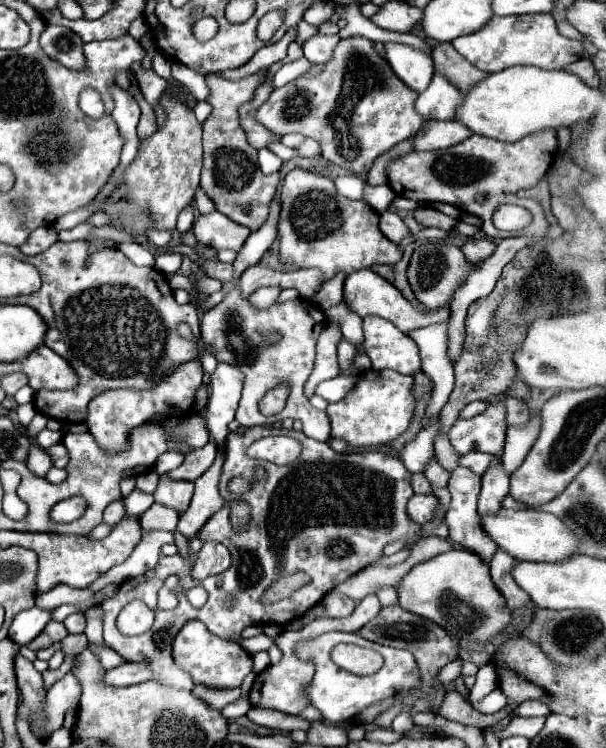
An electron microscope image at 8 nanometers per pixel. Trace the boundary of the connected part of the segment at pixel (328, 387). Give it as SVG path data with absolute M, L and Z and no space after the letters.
M339 374L333 380L321 382L317 386L315 394L323 396L327 402L337 402L337 400L343 400L347 396L347 390L351 390L351 386L355 386L355 378Z

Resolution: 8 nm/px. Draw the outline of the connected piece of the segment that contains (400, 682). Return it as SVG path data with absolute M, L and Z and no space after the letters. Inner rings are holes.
M327 632L321 634L315 640L309 640L305 644L305 660L313 660L315 666L315 676L313 680L307 684L307 696L309 702L321 712L323 720L329 724L343 724L347 720L353 720L355 716L359 716L369 704L381 702L389 696L395 696L397 692L409 692L411 688L415 688L419 684L419 670L415 664L415 658L411 652L407 650L397 650L397 648L389 648L389 646L381 646L375 642L369 642L365 638L361 638L357 632ZM339 642L347 642L347 644L357 644L363 648L373 648L377 652L383 654L385 664L379 672L375 672L373 676L355 676L347 670L341 670L337 664L331 662L329 652L333 650L333 646L337 646Z

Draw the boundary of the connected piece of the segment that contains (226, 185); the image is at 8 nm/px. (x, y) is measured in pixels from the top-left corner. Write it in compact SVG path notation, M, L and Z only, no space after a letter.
M267 72L253 74L251 78L241 78L237 82L219 78L215 74L207 76L207 86L211 88L209 104L213 106L211 116L203 124L203 170L201 170L201 188L213 200L215 208L221 214L227 214L233 222L247 226L251 232L257 232L269 216L269 202L275 196L279 174L265 176L257 164L257 150L247 144L245 132L237 122L237 108L253 98L255 88L261 84Z

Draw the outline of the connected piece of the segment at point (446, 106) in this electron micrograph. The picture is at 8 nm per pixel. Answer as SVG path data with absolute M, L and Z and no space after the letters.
M435 74L427 90L423 90L415 100L415 110L425 120L451 120L461 98L463 94L455 86L451 86L443 76Z

